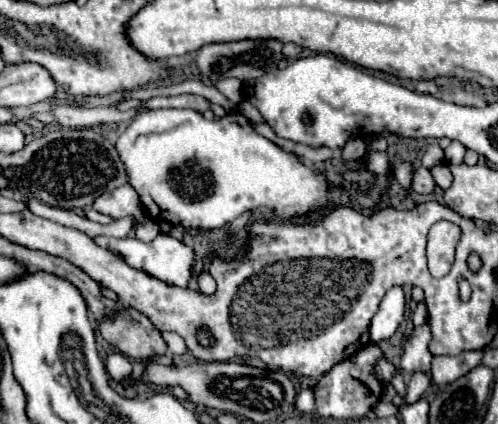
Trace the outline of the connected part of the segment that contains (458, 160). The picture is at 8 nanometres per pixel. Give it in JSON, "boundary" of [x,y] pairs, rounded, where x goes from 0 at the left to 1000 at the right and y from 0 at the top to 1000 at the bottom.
{"boundary":[[[912,330],[912,335],[892,354],[896,382],[900,382],[900,387],[928,387],[928,382],[932,382],[932,358],[936,358],[936,349],[932,349],[924,335]]]}

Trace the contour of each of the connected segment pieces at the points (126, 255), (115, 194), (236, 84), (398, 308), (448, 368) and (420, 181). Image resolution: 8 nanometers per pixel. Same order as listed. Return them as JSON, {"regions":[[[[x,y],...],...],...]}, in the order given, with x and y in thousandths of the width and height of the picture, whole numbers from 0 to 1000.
{"regions":[[[[317,552],[301,575],[281,571],[277,561],[225,561],[225,557],[193,557],[189,571],[213,590],[233,594],[265,632],[285,637],[285,642],[293,642],[293,646],[301,646],[301,651],[333,665],[333,670],[349,670],[361,679],[378,675],[378,660],[386,651],[390,618],[394,618],[394,599],[378,575],[369,575],[353,561],[341,561],[333,552]]],[[[249,434],[241,443],[229,443],[225,453],[209,453],[193,467],[193,481],[185,481],[197,500],[217,505],[225,514],[249,514],[269,509],[277,524],[293,524],[297,509],[281,481],[281,467],[273,448],[261,434]]],[[[466,184],[466,189],[438,189],[430,198],[468,245],[480,245],[488,236],[488,193]]],[[[803,675],[783,679],[767,703],[755,745],[747,750],[747,764],[743,764],[747,807],[775,802],[795,783],[795,774],[811,750],[811,726],[815,726],[815,712],[811,712],[807,679]]],[[[928,830],[920,840],[871,840],[867,844],[867,892],[876,906],[904,906],[924,887],[940,882],[968,849],[968,830]]],[[[843,392],[843,396],[831,406],[827,443],[831,443],[831,453],[851,458],[851,462],[859,462],[859,458],[867,458],[867,453],[871,453],[876,429],[871,429],[871,420],[867,420],[867,410],[863,410],[863,401],[859,401],[859,396]]]]}

